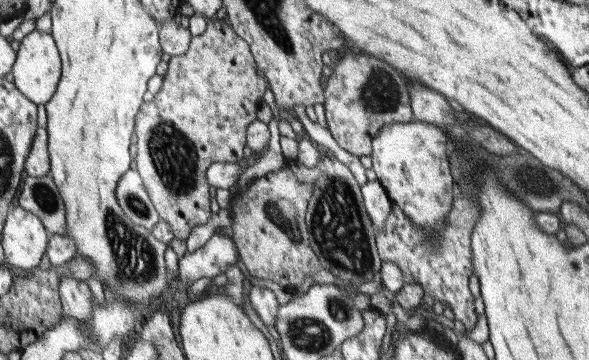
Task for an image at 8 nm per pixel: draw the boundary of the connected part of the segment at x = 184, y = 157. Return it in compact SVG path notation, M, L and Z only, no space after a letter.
M221 16L217 18L208 18L207 27L204 34L198 36L192 36L191 50L188 54L183 56L172 56L170 62L166 64L166 75L162 83L160 92L156 95L151 95L148 103L144 103L139 110L139 114L136 115L136 169L139 171L141 178L143 179L143 185L152 201L154 207L157 209L159 216L162 220L167 221L174 232L176 239L186 240L190 235L193 227L197 225L204 225L208 219L210 219L210 193L208 193L208 182L204 179L204 175L207 175L206 169L216 161L216 163L234 163L234 161L240 161L244 155L244 147L246 147L246 130L252 122L257 121L256 115L258 115L258 109L260 109L260 101L262 101L262 95L268 88L267 79L260 77L258 71L256 71L256 63L254 63L255 57L250 53L249 43L241 37L238 37L238 33L232 31L233 27L226 25L225 18Z

